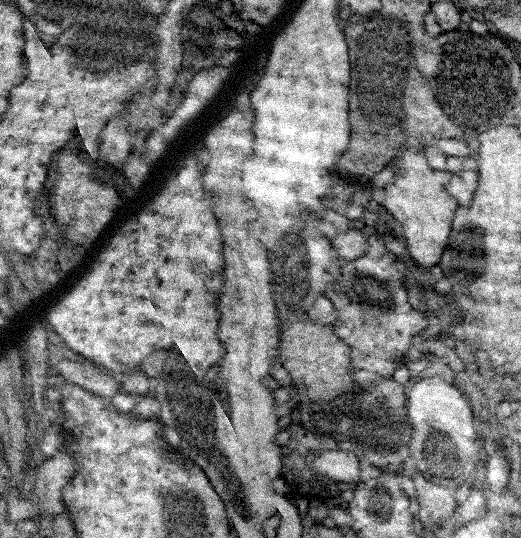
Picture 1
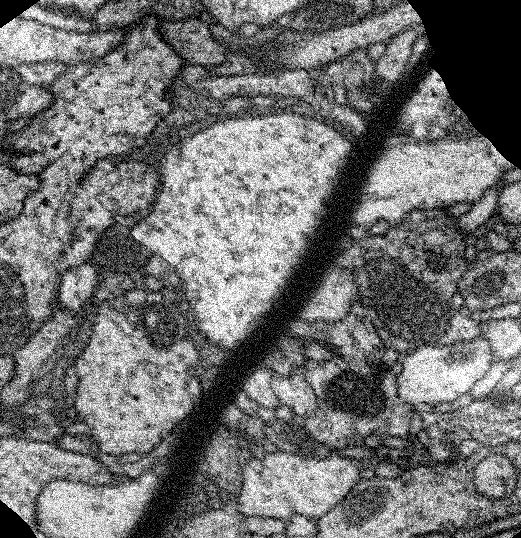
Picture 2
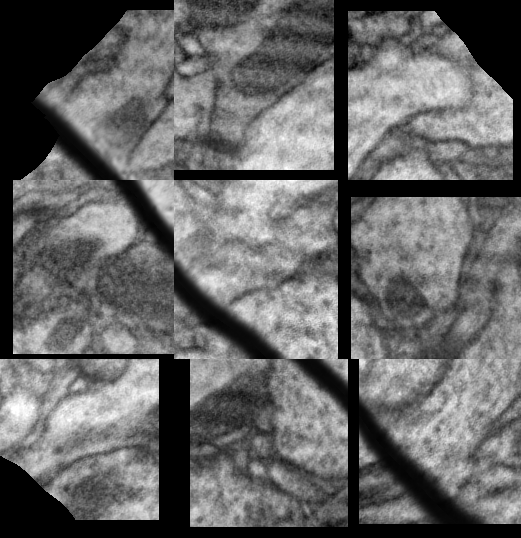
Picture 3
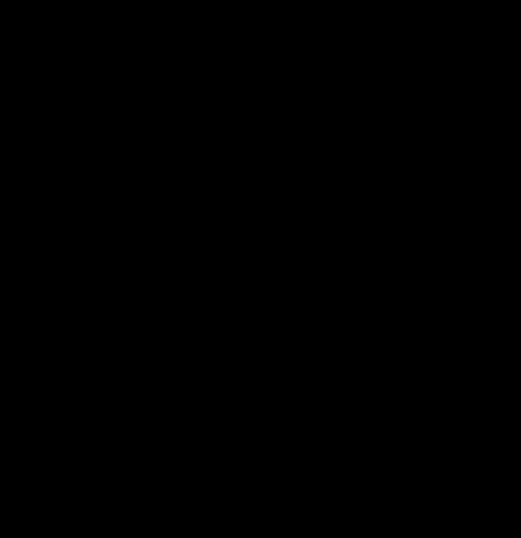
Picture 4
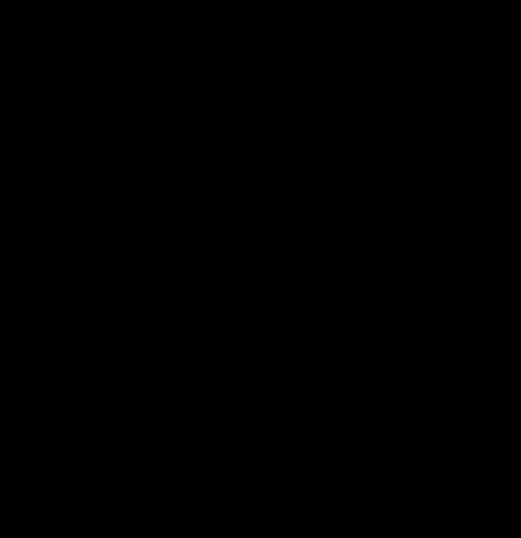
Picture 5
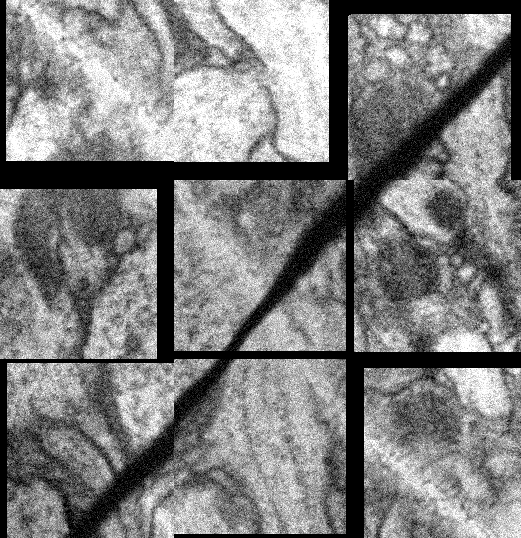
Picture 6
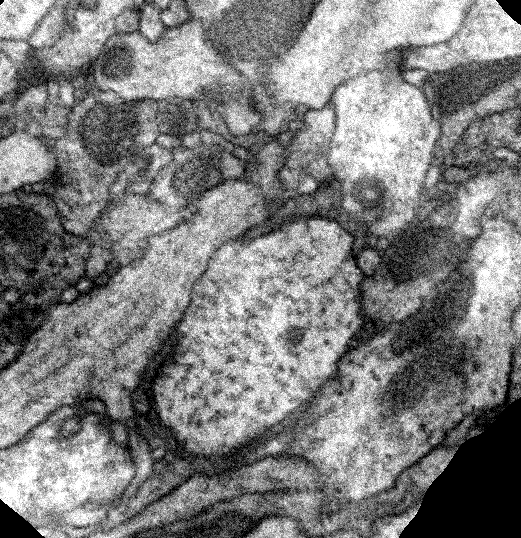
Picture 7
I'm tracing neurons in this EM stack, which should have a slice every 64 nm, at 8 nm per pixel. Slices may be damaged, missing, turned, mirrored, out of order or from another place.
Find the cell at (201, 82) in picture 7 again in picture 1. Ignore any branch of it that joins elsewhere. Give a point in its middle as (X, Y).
(419, 202)

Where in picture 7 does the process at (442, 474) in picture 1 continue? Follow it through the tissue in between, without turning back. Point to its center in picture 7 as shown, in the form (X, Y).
(19, 159)

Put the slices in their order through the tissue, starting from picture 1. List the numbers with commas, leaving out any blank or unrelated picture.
1, 3, 2, 6, 7

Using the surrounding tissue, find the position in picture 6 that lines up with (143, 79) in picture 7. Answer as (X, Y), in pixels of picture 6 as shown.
(408, 202)

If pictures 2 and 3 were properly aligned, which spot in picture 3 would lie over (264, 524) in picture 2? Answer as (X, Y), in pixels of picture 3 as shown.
(193, 66)

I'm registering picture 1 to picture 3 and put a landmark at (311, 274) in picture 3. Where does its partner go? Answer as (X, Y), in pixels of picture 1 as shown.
(193, 166)

